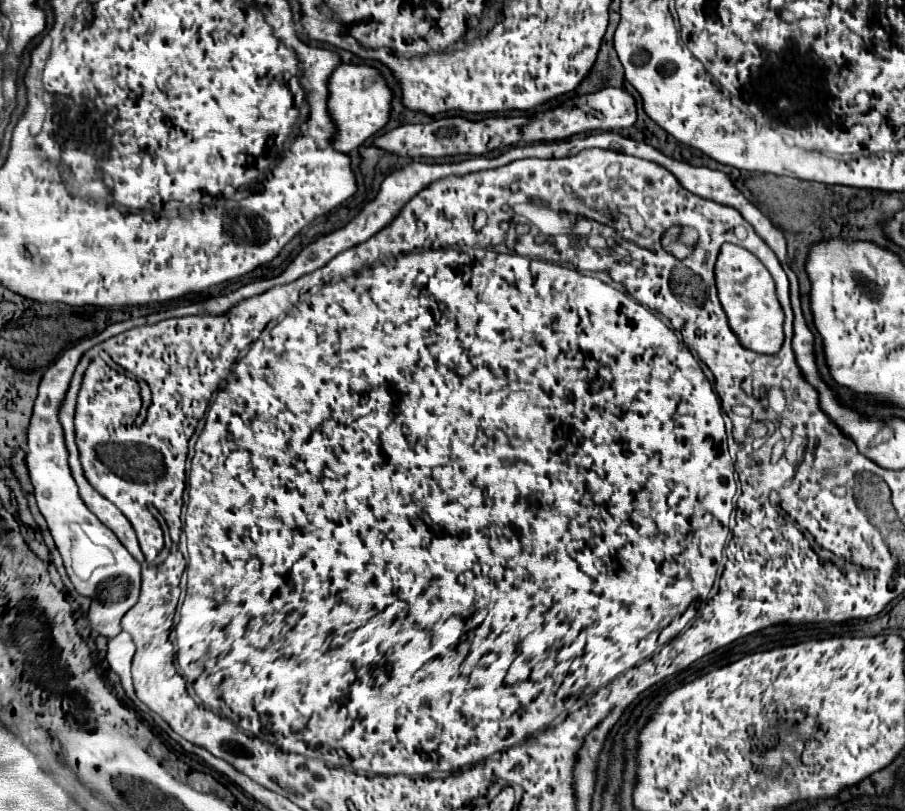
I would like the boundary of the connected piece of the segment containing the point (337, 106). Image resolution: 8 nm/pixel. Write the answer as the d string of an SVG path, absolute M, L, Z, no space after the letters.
M342 64L330 76L328 88L330 88L328 110L338 128L338 134L334 138L334 148L338 148L340 152L356 150L388 124L394 92L386 84L378 68L368 64Z

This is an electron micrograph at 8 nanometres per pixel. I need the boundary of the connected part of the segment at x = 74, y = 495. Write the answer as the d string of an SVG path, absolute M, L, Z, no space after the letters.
M190 306L170 308L170 310L154 312L154 314L148 314L148 316L146 316L146 308L138 308L134 312L138 312L140 318L130 318L126 322L110 324L104 332L80 340L76 343L76 346L66 350L44 372L44 376L40 380L40 388L38 388L38 398L34 402L30 426L28 426L28 454L24 458L28 472L30 472L32 486L34 486L38 508L40 508L42 516L46 518L48 528L52 532L52 538L54 538L54 542L56 542L56 546L58 546L58 550L64 558L66 572L68 572L74 588L78 590L78 594L92 598L92 604L90 604L90 610L88 610L90 626L106 638L120 634L122 616L138 602L140 564L116 540L114 532L110 532L106 526L102 526L102 522L86 508L82 498L78 496L76 482L74 482L70 468L68 468L68 452L66 452L66 446L64 446L62 426L58 422L58 406L60 406L60 400L64 398L64 394L68 390L72 372L76 368L76 360L86 350L90 350L92 346L96 346L102 340L108 340L110 336L114 336L118 332L126 332L126 330L136 328L136 326L156 324L160 320L174 318L174 316L190 316Z

